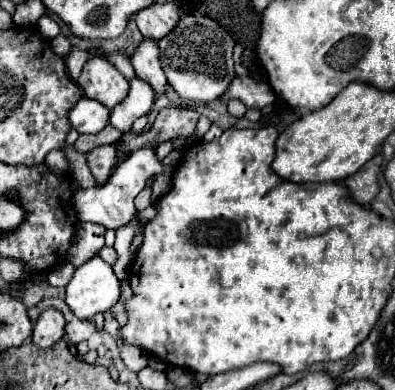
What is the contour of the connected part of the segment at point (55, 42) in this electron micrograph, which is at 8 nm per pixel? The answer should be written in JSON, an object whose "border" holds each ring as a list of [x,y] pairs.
{"border":[[[57,36],[57,38],[53,38],[53,40],[51,40],[51,48],[53,48],[53,52],[55,52],[57,56],[65,58],[65,56],[69,54],[69,50],[71,50],[69,38],[65,38],[65,36]]]}

